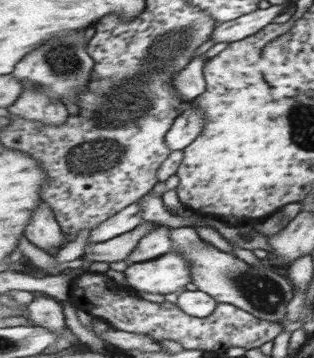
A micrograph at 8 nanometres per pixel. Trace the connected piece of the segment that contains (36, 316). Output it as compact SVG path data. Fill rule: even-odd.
M36 297L28 305L28 317L38 326L52 333L62 334L67 328L64 307L61 301L53 297Z

